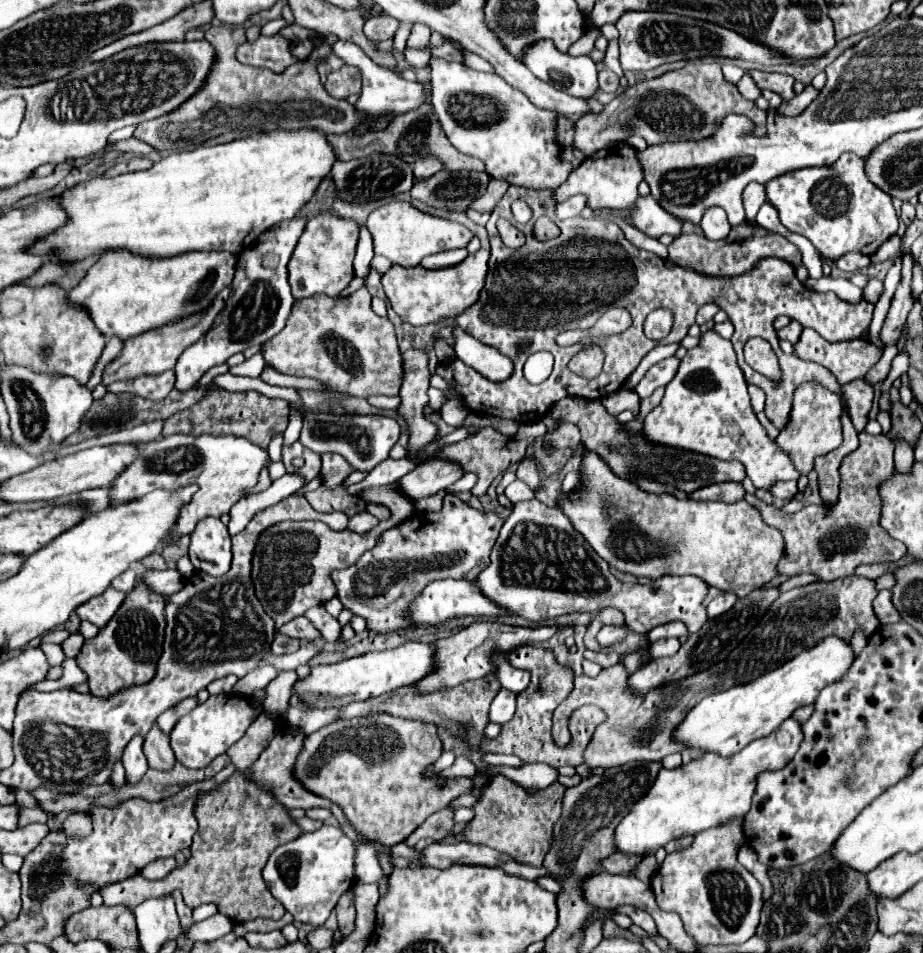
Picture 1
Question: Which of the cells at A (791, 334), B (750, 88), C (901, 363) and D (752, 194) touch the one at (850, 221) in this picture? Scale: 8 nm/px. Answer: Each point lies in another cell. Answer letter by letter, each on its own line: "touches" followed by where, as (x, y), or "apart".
A: apart
B: apart
C: apart
D: touches (765, 192)

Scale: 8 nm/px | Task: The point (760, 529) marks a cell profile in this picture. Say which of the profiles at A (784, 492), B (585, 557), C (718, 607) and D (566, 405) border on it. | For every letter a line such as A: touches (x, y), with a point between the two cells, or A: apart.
A: apart
B: touches (585, 538)
C: touches (732, 593)
D: touches (608, 465)

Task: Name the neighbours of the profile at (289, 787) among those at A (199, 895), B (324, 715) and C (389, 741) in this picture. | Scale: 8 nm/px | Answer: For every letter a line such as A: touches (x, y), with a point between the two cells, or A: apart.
A: touches (261, 784)
B: touches (298, 729)
C: touches (323, 796)

